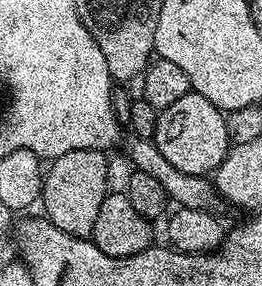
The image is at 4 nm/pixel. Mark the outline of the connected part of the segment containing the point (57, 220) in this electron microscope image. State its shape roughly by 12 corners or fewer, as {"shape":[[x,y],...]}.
{"shape":[[77,149],[50,160],[42,214],[90,239],[109,194],[107,158]]}

